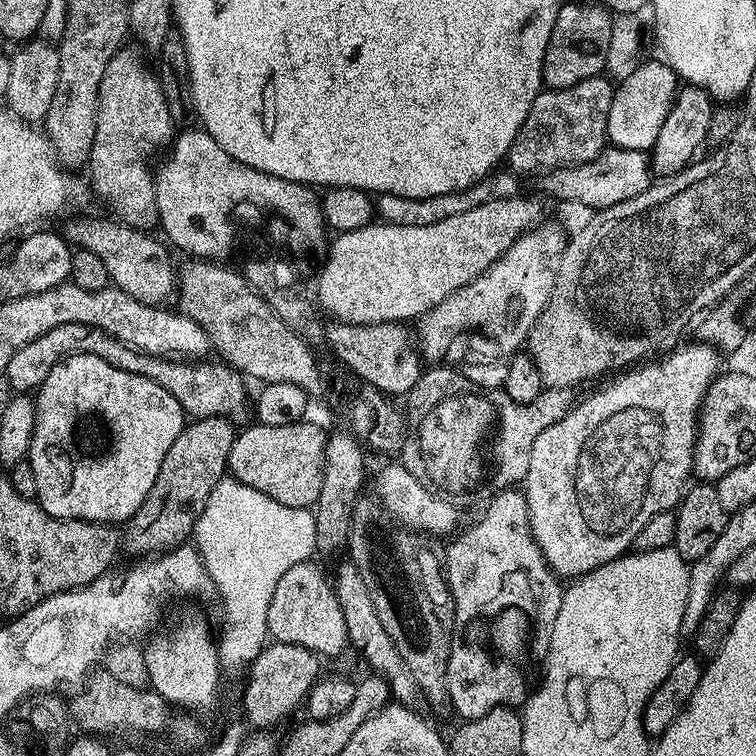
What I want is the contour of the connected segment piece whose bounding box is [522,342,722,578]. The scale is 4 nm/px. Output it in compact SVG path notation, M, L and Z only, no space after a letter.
M703 343L684 344L681 348L674 349L669 356L662 357L661 360L653 359L651 362L629 367L627 370L613 375L609 379L613 379L609 384L602 385L597 392L590 393L585 400L583 397L579 402L573 404L571 410L561 420L554 422L554 426L550 426L550 430L542 430L542 434L538 434L538 442L534 442L530 470L523 481L522 491L528 498L528 513L532 522L532 532L541 548L544 549L552 571L558 576L562 578L586 576L598 566L625 555L635 545L642 526L646 526L646 522L650 522L650 518L654 518L654 514L673 511L679 505L690 484L688 475L690 477L693 475L696 463L696 438L700 435L700 410L704 407L708 388L722 372L722 367L720 368L721 353L711 343Z

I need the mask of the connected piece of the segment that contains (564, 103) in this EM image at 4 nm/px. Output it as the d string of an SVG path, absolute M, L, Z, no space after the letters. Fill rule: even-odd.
M601 74L586 78L586 82L578 82L578 86L541 90L534 98L534 106L530 106L530 114L526 114L526 122L522 122L522 130L518 130L516 141L508 151L507 164L520 176L536 178L545 172L553 172L555 168L573 168L576 164L585 164L598 158L608 144L608 119L614 91L614 84L606 77Z

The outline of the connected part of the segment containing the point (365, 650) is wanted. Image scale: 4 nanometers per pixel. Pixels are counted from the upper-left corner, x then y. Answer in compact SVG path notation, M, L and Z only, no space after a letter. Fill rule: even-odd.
M351 562L340 564L334 572L334 587L338 606L342 606L342 618L346 618L346 630L351 645L364 654L364 660L369 664L371 671L380 676L388 684L388 690L393 701L409 706L421 703L422 693L418 682L414 682L414 674L404 665L404 660L398 654L390 634L382 626L382 618L378 618L378 610L374 610L374 601L370 598L370 590L366 590L366 578Z

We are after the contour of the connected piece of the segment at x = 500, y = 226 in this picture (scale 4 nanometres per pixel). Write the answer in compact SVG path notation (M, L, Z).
M499 196L482 202L482 206L474 206L474 210L466 210L466 214L442 218L442 222L434 222L434 226L394 226L373 222L358 230L339 233L328 245L324 269L320 272L316 290L314 288L319 307L345 324L395 324L425 316L440 301L481 276L499 256L516 244L519 236L531 232L541 223L538 201L527 200L524 196Z

